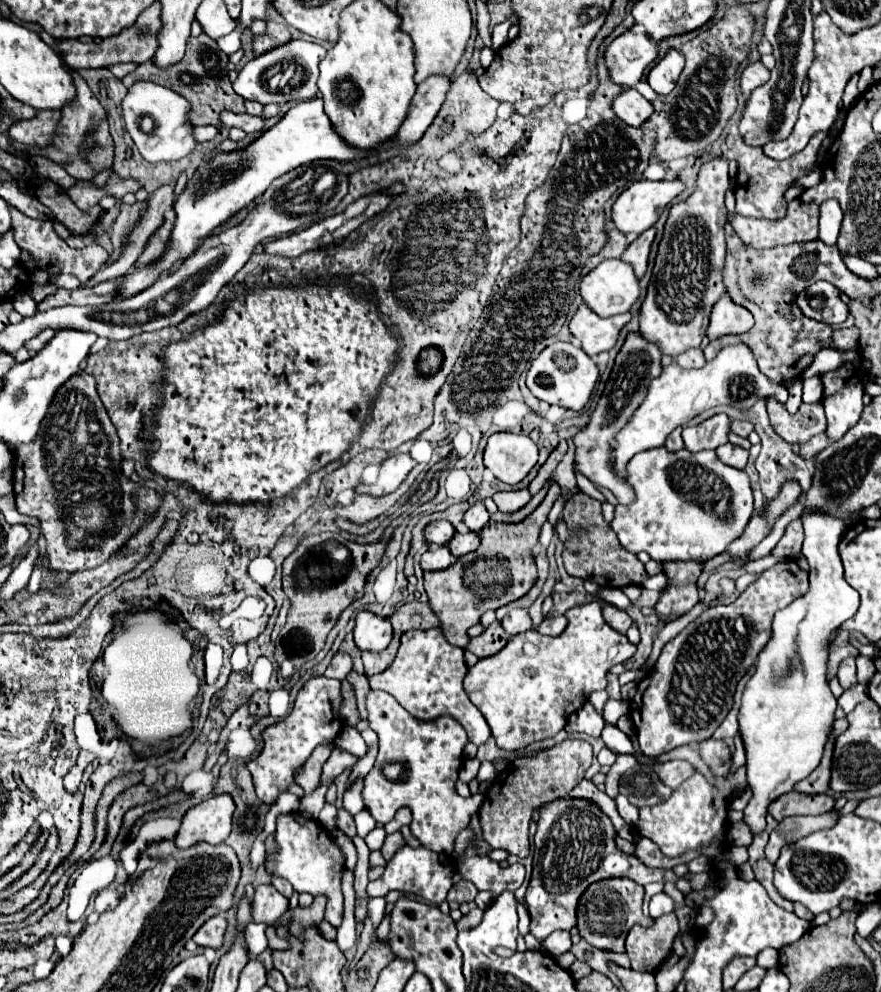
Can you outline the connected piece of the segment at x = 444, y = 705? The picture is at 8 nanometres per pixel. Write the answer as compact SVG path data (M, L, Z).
M440 628L410 630L402 636L396 660L384 672L370 676L370 686L372 690L384 690L392 694L402 708L422 722L430 722L440 716L452 716L462 724L470 742L484 744L490 738L490 728L482 712L470 702L462 688L462 678L466 672L468 666L464 662L464 650L448 644Z

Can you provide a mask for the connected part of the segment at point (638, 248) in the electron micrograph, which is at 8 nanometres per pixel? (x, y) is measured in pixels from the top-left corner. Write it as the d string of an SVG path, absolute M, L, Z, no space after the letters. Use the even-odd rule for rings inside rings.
M654 228L642 232L642 234L640 234L640 236L638 236L638 238L636 238L628 248L626 248L626 252L622 254L622 260L628 262L628 264L634 268L636 278L642 278L644 272L646 272L648 254L650 254L650 246L652 246L654 234L656 234Z

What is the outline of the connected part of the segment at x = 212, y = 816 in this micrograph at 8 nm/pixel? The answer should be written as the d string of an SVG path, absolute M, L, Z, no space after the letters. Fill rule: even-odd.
M230 794L212 796L192 808L182 818L180 832L176 834L178 848L188 848L196 842L222 844L232 830L234 800Z

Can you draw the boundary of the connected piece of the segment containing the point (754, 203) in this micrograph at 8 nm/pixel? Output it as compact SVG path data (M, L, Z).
M816 132L810 138L810 144L794 154L790 160L774 160L770 156L766 156L762 152L762 148L754 148L742 142L740 134L728 134L726 136L726 146L730 146L728 150L728 158L734 158L738 162L738 174L736 174L736 210L742 216L761 219L770 218L770 220L778 220L786 216L786 200L784 200L784 192L790 186L792 180L798 178L798 168L806 168L812 166L816 162L816 152L822 144L822 140L828 136L828 132Z

